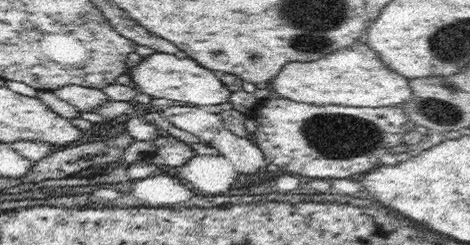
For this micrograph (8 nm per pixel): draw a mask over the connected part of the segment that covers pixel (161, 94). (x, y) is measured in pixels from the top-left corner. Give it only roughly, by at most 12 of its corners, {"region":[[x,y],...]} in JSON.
{"region":[[155,51],[128,71],[139,93],[197,107],[232,93],[195,60]]}

